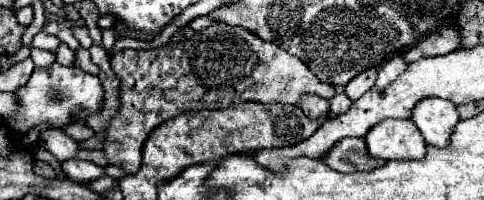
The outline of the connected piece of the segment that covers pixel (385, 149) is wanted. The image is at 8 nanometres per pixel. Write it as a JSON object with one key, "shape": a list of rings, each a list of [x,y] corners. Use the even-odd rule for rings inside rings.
{"shape":[[[382,120],[366,134],[368,154],[382,160],[420,160],[426,154],[426,142],[412,120]]]}

